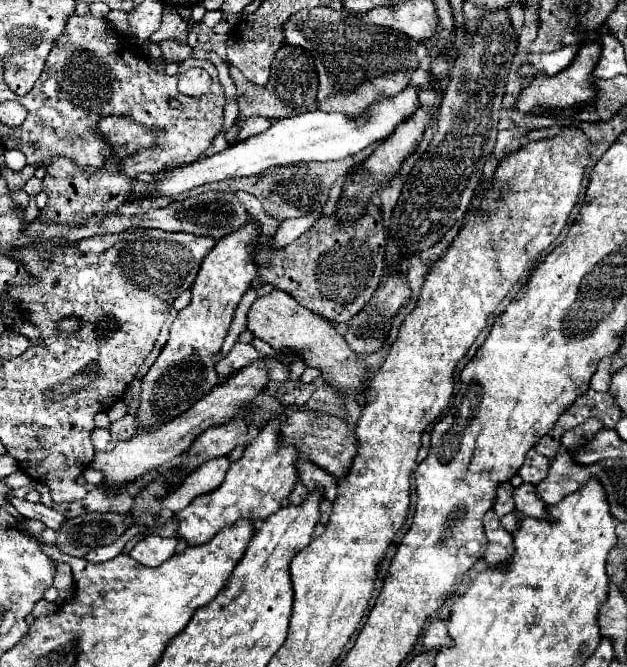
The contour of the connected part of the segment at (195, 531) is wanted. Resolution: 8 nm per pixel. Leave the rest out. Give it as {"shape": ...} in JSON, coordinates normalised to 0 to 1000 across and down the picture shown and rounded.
{"shape":[[[431,631],[389,673],[389,682],[367,697],[357,724],[344,736],[313,745],[313,751],[306,751],[297,763],[281,769],[284,805],[293,808],[303,820],[325,817],[351,793],[370,790],[370,784],[383,778],[421,781],[427,772],[440,769],[475,721],[475,709],[469,700],[475,676],[469,670],[443,670],[443,661],[447,631]]]}

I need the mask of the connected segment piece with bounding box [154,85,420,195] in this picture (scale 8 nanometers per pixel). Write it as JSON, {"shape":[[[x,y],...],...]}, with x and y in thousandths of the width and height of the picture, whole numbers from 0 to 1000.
{"shape":[[[651,127],[644,136],[635,142],[622,145],[606,145],[600,157],[590,157],[584,172],[574,172],[571,178],[558,178],[555,172],[545,169],[517,169],[517,166],[498,166],[498,169],[482,169],[472,175],[447,178],[440,181],[427,196],[418,202],[399,205],[380,217],[370,217],[357,223],[354,229],[344,229],[338,235],[329,235],[322,241],[297,244],[287,250],[278,250],[274,256],[265,256],[252,271],[246,271],[246,283],[252,292],[281,292],[290,286],[303,286],[316,277],[325,274],[341,274],[341,271],[360,271],[373,265],[392,265],[392,262],[408,262],[418,253],[437,250],[437,247],[463,247],[463,244],[478,244],[478,241],[536,241],[558,235],[587,217],[612,211],[638,184],[644,184],[651,175],[663,169],[670,160],[667,154],[667,133]]]}

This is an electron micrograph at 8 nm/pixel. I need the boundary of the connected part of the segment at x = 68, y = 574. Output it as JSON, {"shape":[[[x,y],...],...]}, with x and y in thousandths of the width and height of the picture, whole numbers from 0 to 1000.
{"shape":[[[96,844],[89,850],[89,862],[86,862],[86,880],[89,883],[108,883],[115,880],[118,868],[115,868],[115,856],[112,856],[112,847],[105,844]]]}

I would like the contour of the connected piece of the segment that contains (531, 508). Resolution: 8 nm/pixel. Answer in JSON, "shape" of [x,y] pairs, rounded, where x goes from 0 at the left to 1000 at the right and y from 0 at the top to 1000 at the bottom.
{"shape":[[[833,724],[823,736],[820,736],[820,751],[823,751],[823,763],[842,775],[852,778],[877,778],[874,772],[874,760],[868,751],[861,751],[861,745],[855,745],[855,730],[845,724]]]}

